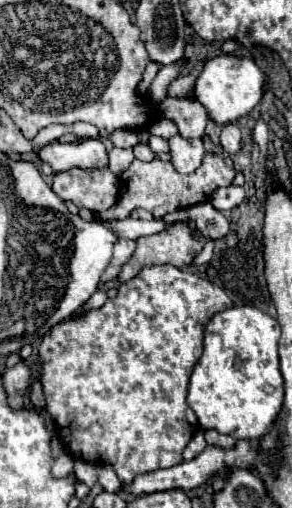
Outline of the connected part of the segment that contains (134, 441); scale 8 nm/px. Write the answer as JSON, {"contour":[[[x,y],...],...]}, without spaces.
{"contour":[[[152,265],[152,267],[144,267],[140,271],[140,275],[136,275],[134,279],[122,283],[118,295],[114,299],[108,299],[100,309],[80,313],[76,317],[64,319],[56,327],[52,327],[52,331],[40,343],[40,363],[42,363],[40,381],[42,381],[44,399],[46,399],[46,411],[54,419],[54,423],[60,431],[60,437],[64,441],[66,451],[74,459],[112,465],[116,475],[120,477],[120,481],[124,485],[130,485],[134,481],[134,477],[140,475],[140,473],[150,473],[150,471],[156,471],[156,469],[166,469],[166,467],[174,467],[174,465],[182,463],[182,451],[186,449],[188,441],[196,433],[196,425],[198,425],[198,419],[196,419],[194,411],[186,405],[186,391],[188,391],[190,371],[202,355],[204,329],[206,329],[208,321],[218,311],[224,311],[224,309],[230,309],[230,307],[232,307],[232,299],[218,285],[214,285],[214,283],[210,283],[210,281],[190,273],[190,271],[182,271],[174,265]]]}

